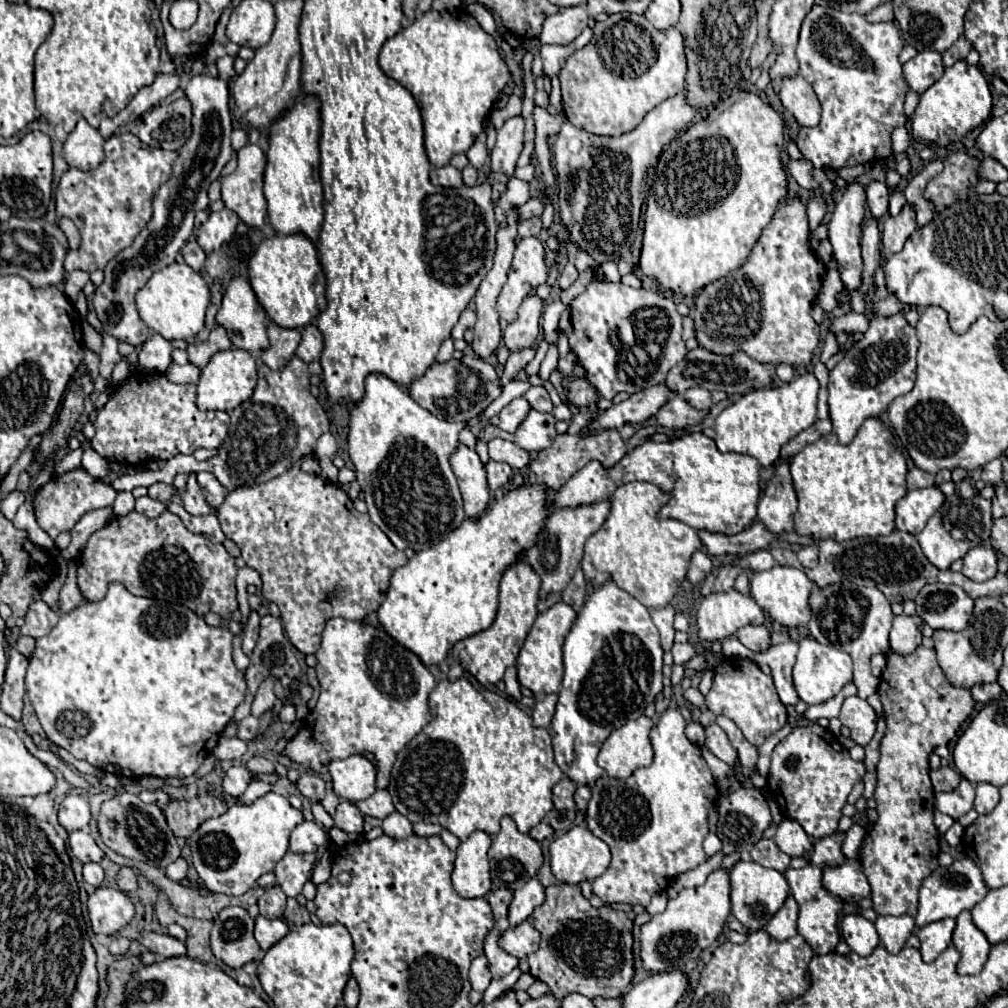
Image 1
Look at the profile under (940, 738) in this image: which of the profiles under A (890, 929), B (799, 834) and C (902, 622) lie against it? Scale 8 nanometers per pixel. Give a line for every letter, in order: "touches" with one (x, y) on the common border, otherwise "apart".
A: touches (896, 915)
B: apart
C: touches (904, 654)

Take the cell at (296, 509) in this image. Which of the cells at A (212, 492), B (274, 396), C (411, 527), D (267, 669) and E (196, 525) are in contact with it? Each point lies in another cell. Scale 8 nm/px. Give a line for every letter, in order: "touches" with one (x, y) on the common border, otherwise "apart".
A: touches (224, 500)
B: touches (268, 479)
C: touches (384, 534)
D: touches (289, 640)
E: touches (220, 525)

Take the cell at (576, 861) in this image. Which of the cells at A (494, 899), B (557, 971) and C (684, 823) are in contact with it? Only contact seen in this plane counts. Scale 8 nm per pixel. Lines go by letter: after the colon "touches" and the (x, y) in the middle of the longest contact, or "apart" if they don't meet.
A: apart
B: touches (568, 883)
C: touches (605, 843)

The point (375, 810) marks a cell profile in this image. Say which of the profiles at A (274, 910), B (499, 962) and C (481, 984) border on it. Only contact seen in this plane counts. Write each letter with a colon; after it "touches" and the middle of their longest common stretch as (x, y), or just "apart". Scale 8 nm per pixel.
A: apart
B: apart
C: apart

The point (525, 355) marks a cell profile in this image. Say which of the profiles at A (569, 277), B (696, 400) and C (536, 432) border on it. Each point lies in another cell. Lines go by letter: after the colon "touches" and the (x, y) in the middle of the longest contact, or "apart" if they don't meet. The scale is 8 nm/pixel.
A: apart
B: apart
C: apart

